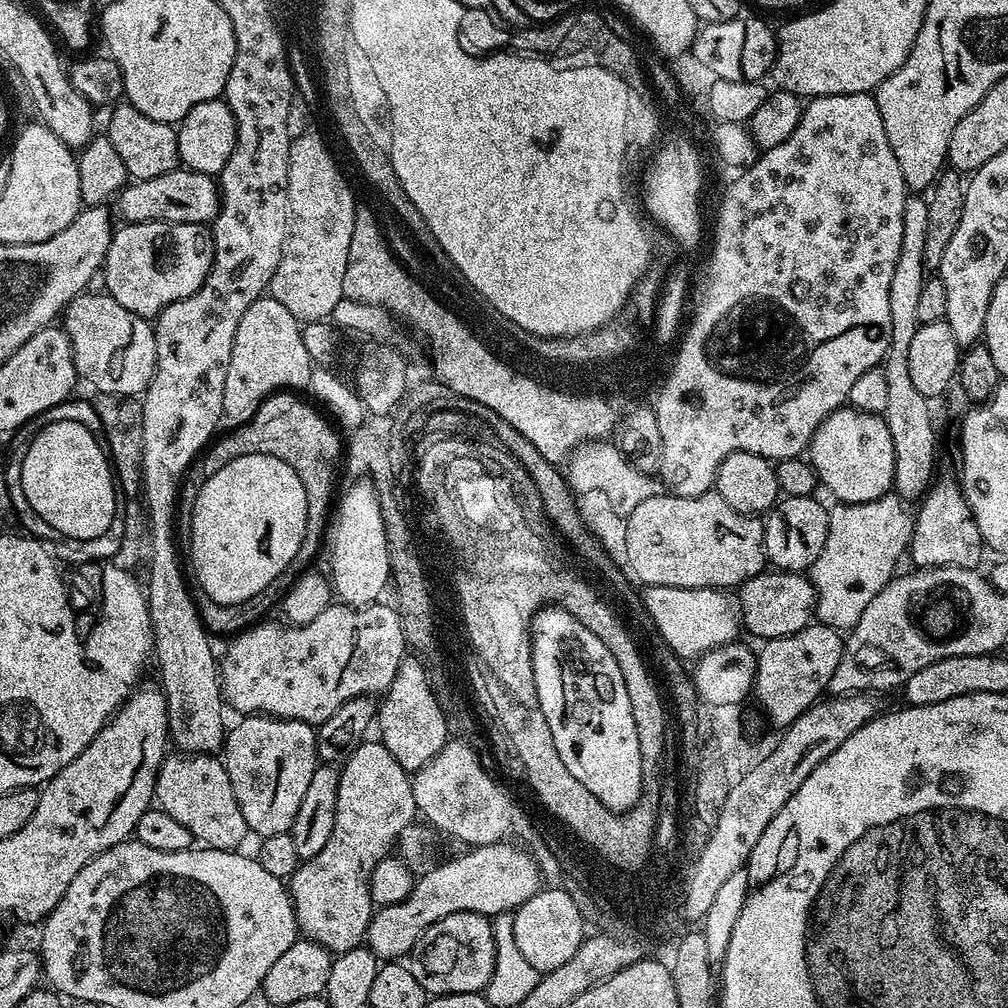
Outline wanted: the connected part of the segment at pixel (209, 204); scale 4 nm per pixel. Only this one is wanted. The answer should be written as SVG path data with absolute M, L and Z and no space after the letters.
M177 166L166 174L158 174L158 178L146 178L125 184L114 201L114 212L119 219L121 216L124 224L162 220L165 224L208 226L220 212L220 189L213 177Z

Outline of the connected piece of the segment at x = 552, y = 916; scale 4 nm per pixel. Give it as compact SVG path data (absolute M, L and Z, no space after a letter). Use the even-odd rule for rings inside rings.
M563 886L556 888L545 887L515 909L512 921L514 922L514 942L518 951L540 973L557 970L558 966L570 961L586 937L586 921L580 913L578 903L570 896Z

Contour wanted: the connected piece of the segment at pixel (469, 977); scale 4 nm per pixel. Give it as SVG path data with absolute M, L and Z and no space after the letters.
M459 911L428 927L410 954L414 978L432 996L481 992L493 976L493 928L491 919L477 912Z

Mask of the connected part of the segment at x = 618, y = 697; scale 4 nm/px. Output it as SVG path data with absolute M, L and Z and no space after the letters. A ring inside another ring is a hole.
M545 606L535 613L530 639L536 700L548 715L558 758L602 806L611 812L627 812L641 799L642 754L630 695L618 662L598 634L582 626L562 606Z

